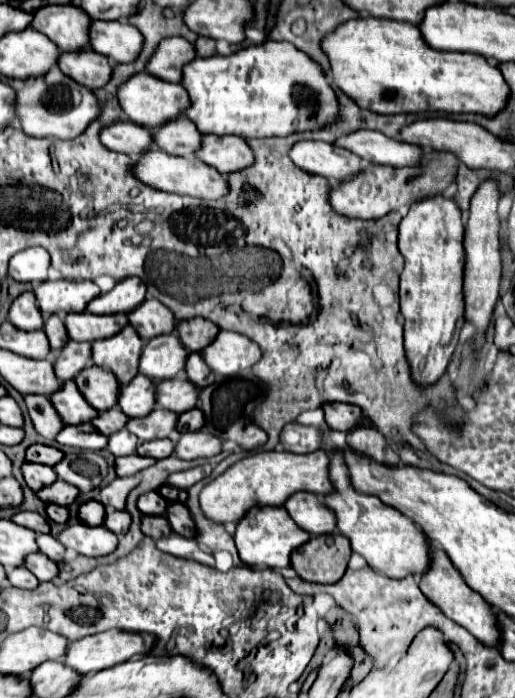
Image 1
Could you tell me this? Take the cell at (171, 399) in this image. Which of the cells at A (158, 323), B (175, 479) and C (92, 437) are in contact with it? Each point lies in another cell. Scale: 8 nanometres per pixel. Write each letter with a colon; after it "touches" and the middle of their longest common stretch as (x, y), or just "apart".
A: apart
B: apart
C: apart

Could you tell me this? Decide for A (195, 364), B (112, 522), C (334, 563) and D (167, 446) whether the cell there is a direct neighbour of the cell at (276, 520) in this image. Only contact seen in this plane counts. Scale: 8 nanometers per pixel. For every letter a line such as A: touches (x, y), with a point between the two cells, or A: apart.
A: apart
B: apart
C: touches (297, 548)
D: apart

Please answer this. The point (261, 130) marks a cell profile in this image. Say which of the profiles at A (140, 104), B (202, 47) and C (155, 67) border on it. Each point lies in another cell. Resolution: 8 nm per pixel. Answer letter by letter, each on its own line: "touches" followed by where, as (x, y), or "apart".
A: touches (189, 97)
B: touches (206, 56)
C: touches (183, 67)

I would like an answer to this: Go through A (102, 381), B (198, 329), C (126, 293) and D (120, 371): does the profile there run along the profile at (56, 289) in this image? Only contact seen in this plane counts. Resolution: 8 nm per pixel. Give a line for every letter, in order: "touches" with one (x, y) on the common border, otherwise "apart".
A: apart
B: apart
C: touches (91, 300)
D: apart

